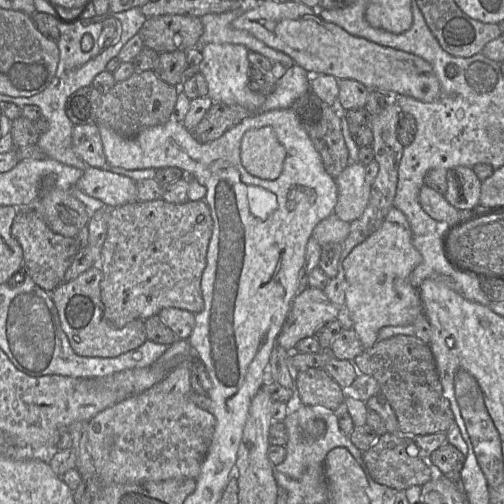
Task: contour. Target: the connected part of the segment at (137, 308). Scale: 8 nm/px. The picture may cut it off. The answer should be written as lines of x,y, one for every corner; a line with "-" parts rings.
138,200
110,208
107,236
98,255
103,274
100,291
104,318
112,326
122,327
136,319
158,315
165,308
185,309
194,315
200,313
204,308
201,280
212,230
211,212
204,200
184,203

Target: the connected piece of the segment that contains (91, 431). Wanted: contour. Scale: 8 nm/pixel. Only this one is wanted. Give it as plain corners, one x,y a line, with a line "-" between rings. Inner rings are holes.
181,363
157,384
87,422
91,456
102,486
183,477
196,480
212,443
216,418
190,399
190,364

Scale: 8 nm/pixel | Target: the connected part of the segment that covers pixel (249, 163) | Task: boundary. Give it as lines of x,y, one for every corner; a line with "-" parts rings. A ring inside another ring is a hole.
271,126
251,129
241,140
241,162
246,171
260,179
275,180
282,172
286,150

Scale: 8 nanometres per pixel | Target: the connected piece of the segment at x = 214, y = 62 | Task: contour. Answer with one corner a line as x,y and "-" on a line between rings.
209,43
201,48
202,61
199,65
200,73
208,84
208,96
213,103
239,105
251,113
260,113
260,108
266,100
265,95
256,94
249,88
249,70
251,64
248,60
249,50
239,44
214,44

